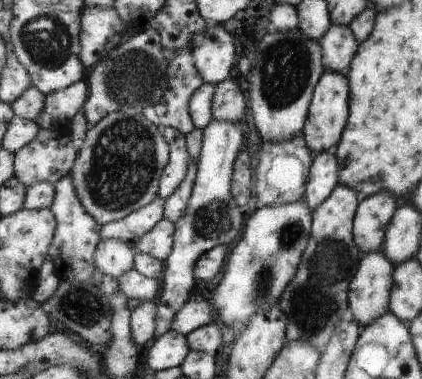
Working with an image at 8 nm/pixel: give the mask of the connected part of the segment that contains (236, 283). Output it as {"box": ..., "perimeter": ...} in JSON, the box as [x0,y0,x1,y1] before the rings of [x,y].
{"box":[214,199,312,330],"perimeter":[[[305,199],[261,206],[250,215],[244,238],[229,255],[225,276],[214,292],[221,321],[238,330],[255,315],[279,305],[285,287],[294,279],[301,255],[309,242],[312,211]]]}

